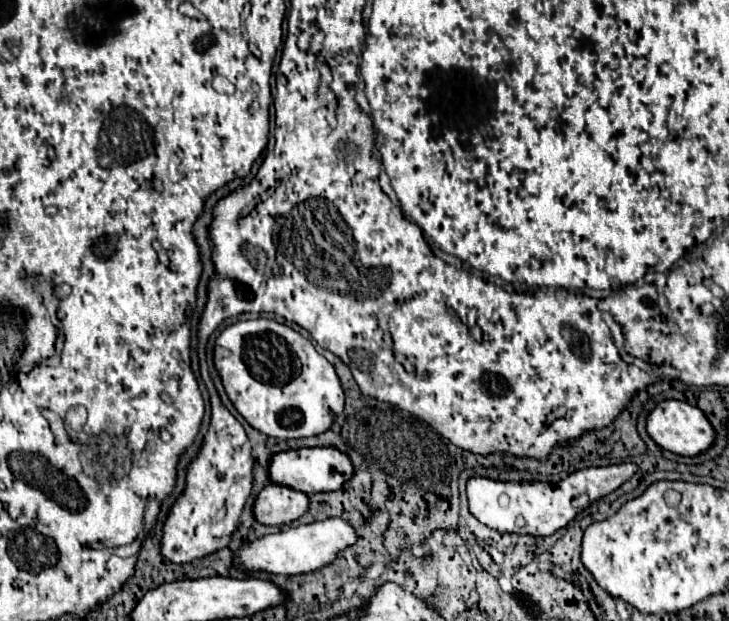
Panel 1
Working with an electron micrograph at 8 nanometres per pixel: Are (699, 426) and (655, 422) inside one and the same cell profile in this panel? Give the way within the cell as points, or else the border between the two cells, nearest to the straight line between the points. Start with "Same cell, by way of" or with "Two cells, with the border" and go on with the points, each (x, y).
Same cell, by way of (677, 426)

